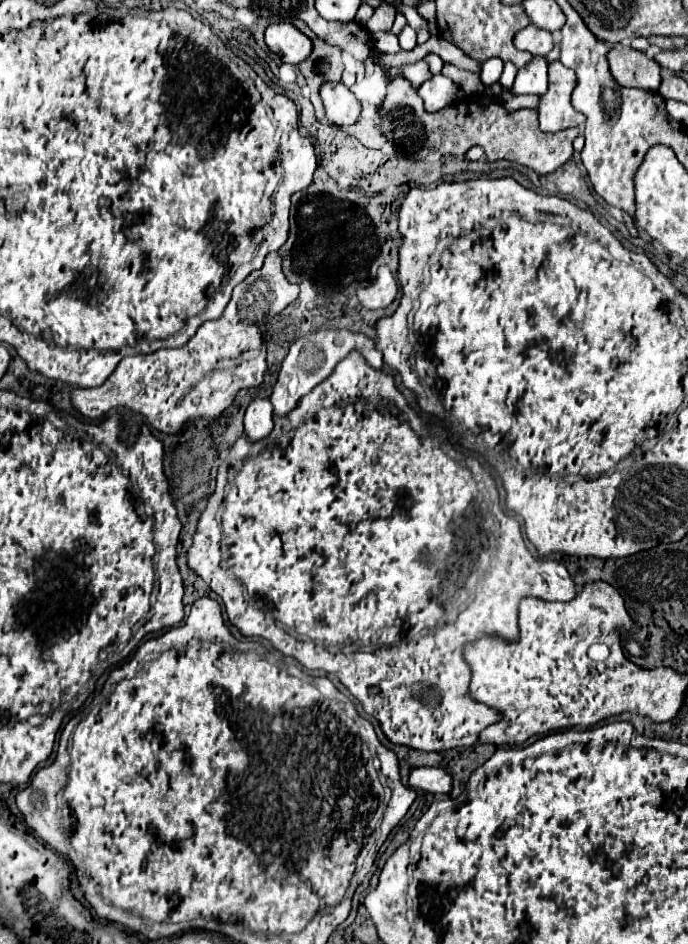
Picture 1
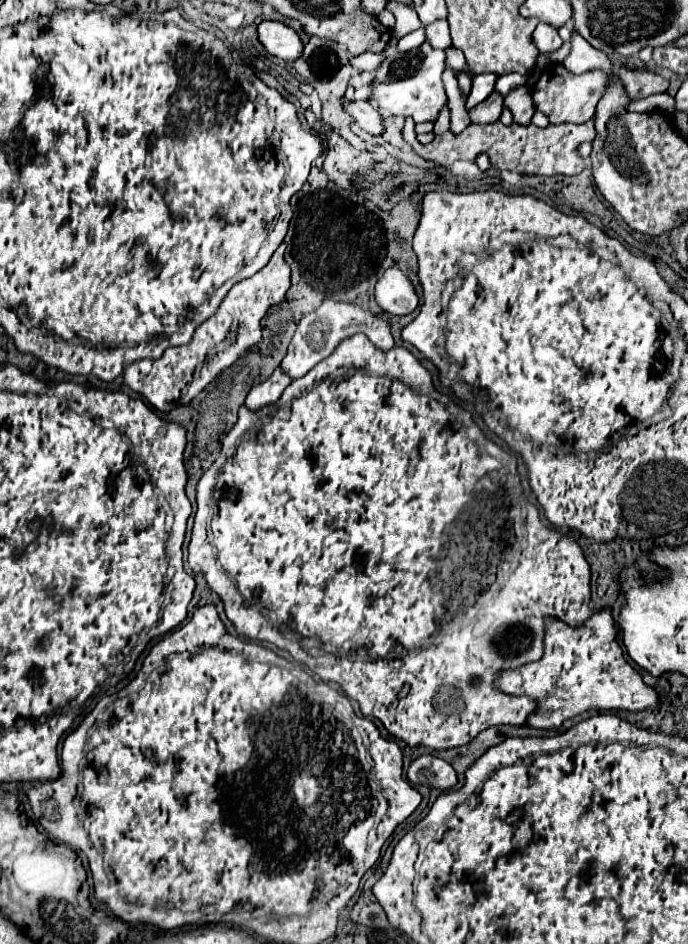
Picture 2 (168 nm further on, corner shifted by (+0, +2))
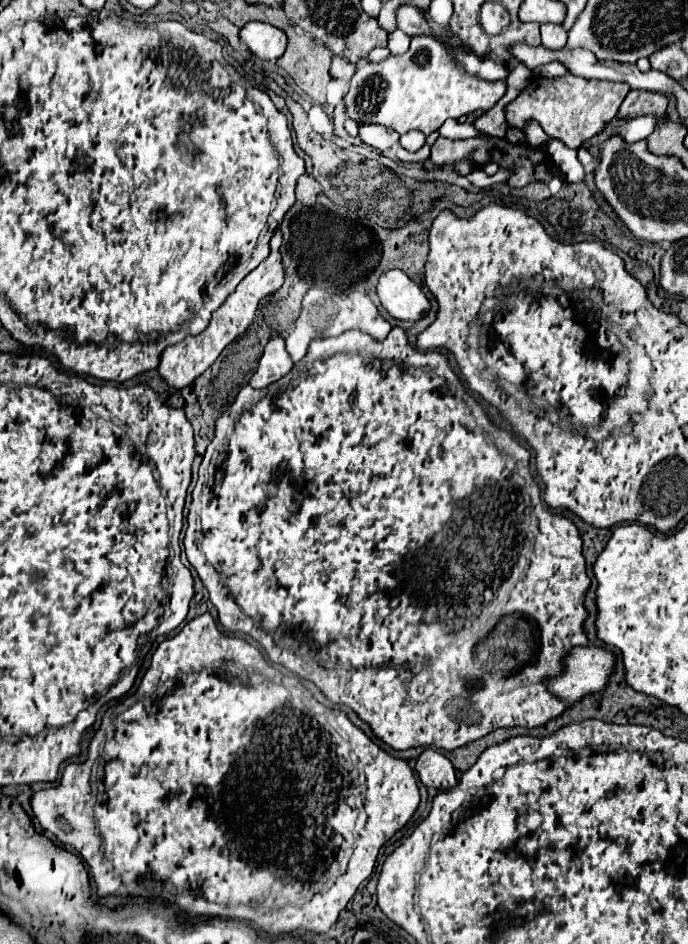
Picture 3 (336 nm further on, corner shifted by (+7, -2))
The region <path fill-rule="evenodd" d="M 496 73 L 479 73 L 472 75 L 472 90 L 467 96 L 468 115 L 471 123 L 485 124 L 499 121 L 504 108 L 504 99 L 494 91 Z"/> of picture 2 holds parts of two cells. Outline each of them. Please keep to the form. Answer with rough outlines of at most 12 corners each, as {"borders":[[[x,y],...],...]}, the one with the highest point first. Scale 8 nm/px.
{"borders":[[[492,72],[472,75],[468,109],[494,92],[499,75]],[[494,91],[468,109],[471,123],[499,121],[504,99]]]}

